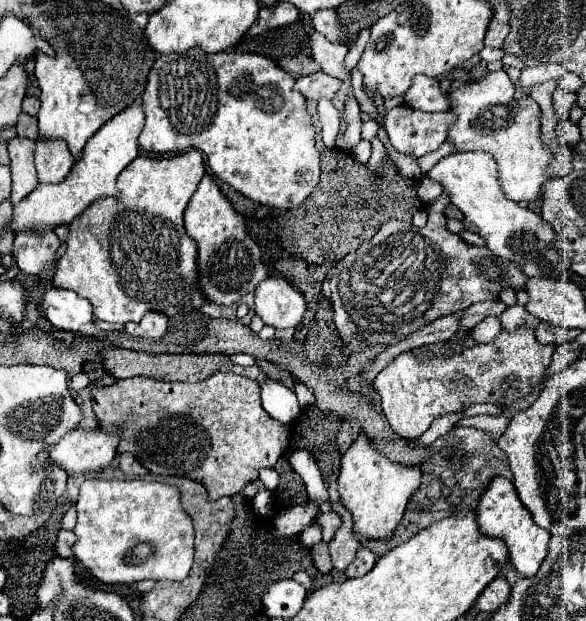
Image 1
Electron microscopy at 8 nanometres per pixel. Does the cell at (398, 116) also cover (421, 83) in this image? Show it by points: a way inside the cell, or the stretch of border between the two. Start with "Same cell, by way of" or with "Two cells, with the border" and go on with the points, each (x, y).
Two cells, with the border (404, 104), (408, 105), (410, 108), (426, 112), (450, 110)

